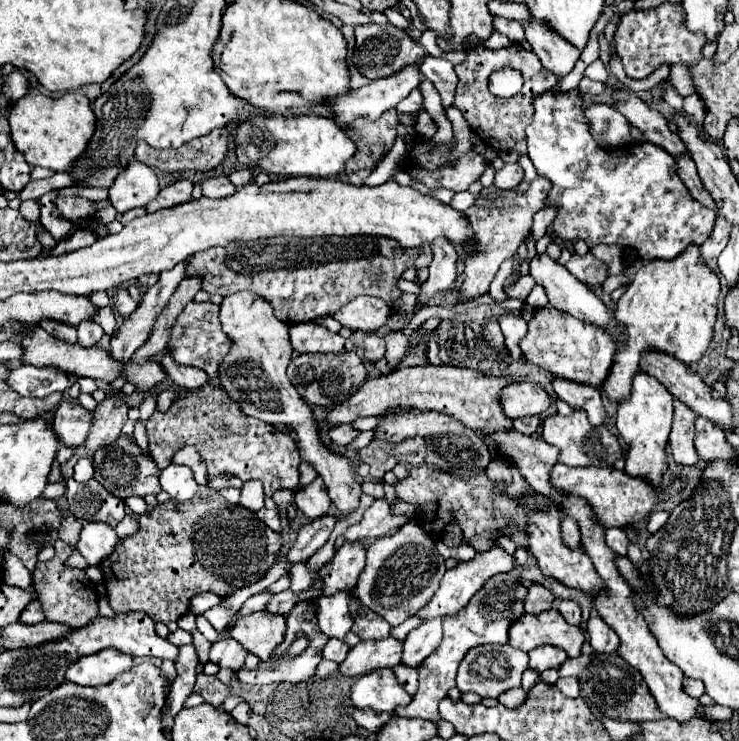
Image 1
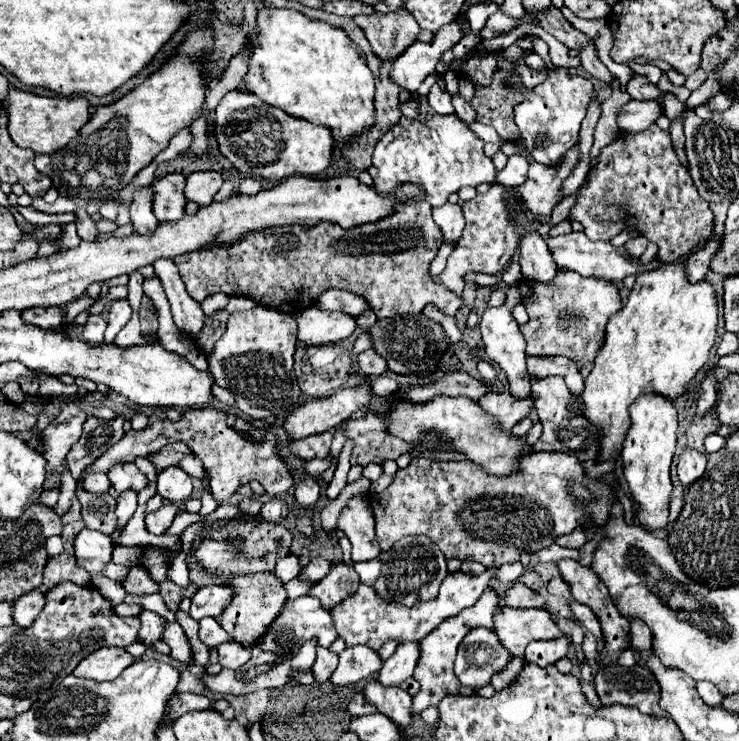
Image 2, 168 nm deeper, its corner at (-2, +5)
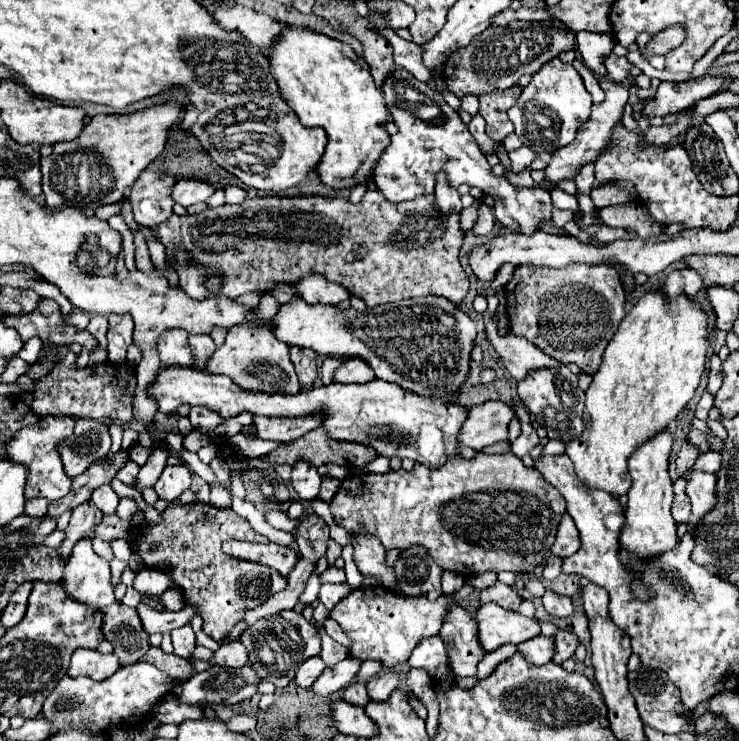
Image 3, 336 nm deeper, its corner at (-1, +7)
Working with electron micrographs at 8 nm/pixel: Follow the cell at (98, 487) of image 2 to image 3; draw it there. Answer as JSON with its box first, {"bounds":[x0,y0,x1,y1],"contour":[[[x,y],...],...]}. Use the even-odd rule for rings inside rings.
{"bounds":[91,485,119,515],"contour":[[[103,485],[97,487],[91,495],[91,501],[95,503],[95,507],[103,513],[103,515],[115,515],[117,505],[119,505],[119,497],[117,493],[111,489],[111,485]]]}

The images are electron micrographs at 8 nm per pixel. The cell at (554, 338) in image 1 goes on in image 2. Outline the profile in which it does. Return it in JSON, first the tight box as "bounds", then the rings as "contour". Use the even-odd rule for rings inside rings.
{"bounds":[518,271,622,377],"contour":[[[560,271],[560,277],[556,277],[552,285],[540,285],[538,281],[528,279],[520,279],[518,285],[522,305],[530,317],[526,325],[520,325],[526,339],[526,355],[564,355],[572,359],[582,377],[586,377],[600,347],[604,345],[608,319],[622,309],[616,285],[596,277],[580,277],[568,271]]]}

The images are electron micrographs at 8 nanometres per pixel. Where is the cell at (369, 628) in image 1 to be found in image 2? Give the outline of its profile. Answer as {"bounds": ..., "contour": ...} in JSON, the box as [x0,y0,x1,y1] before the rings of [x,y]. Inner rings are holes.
{"bounds":[332,567,498,651],"contour":[[[488,567],[480,575],[464,573],[464,571],[448,573],[446,579],[440,585],[440,591],[438,591],[436,599],[432,599],[428,603],[416,603],[410,609],[404,609],[404,607],[392,605],[392,603],[384,603],[384,599],[380,599],[370,585],[362,583],[352,597],[346,597],[344,601],[340,601],[340,605],[336,605],[332,609],[332,617],[336,621],[338,635],[346,641],[348,647],[362,643],[362,645],[368,645],[376,651],[388,639],[398,639],[400,643],[412,641],[412,639],[424,639],[444,619],[454,617],[456,613],[464,611],[466,607],[472,607],[478,601],[478,597],[484,593],[484,589],[488,587],[488,581],[496,575],[496,571],[498,571],[498,567]]]}

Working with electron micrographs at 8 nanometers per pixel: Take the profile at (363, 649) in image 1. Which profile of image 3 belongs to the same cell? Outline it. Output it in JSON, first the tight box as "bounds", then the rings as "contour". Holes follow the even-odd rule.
{"bounds":[311,657,361,697],"contour":[[[355,657],[343,659],[343,661],[339,661],[337,665],[327,667],[327,669],[315,679],[315,683],[313,683],[311,689],[313,689],[317,695],[325,695],[325,697],[327,697],[327,695],[335,695],[335,693],[343,691],[343,687],[349,685],[349,683],[355,679],[359,667],[361,667],[361,661],[359,661],[359,659],[355,659]]]}

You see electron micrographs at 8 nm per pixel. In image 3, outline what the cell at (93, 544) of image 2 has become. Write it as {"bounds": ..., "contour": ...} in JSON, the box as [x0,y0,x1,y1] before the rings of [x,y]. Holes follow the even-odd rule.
{"bounds":[61,539,115,609],"contour":[[[81,539],[65,565],[61,585],[67,595],[93,609],[103,609],[115,603],[111,589],[109,563],[95,555],[91,539]]]}

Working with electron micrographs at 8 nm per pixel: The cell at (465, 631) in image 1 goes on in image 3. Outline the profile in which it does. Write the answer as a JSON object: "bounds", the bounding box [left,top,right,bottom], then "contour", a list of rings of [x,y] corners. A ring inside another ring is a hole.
{"bounds":[409,635,449,681],"contour":[[[439,635],[423,639],[409,657],[409,667],[423,667],[429,671],[433,681],[441,681],[449,669],[449,659]]]}

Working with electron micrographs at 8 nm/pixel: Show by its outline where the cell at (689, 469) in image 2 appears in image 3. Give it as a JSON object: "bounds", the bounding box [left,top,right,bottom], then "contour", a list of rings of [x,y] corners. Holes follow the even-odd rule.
{"bounds":[685,471,717,519],"contour":[[[687,471],[685,475],[689,477],[687,495],[691,499],[693,515],[695,519],[703,519],[717,505],[717,491],[715,491],[717,477],[705,471]]]}

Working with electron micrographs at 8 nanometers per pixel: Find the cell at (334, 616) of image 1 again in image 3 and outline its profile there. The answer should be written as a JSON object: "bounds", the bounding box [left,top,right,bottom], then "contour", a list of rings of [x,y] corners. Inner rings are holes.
{"bounds":[241,611,321,689],"contour":[[[283,611],[283,615],[275,615],[275,619],[263,619],[261,623],[255,623],[241,635],[241,643],[249,649],[249,663],[257,677],[271,681],[277,689],[285,689],[293,681],[299,663],[319,655],[321,651],[319,631],[295,611]]]}

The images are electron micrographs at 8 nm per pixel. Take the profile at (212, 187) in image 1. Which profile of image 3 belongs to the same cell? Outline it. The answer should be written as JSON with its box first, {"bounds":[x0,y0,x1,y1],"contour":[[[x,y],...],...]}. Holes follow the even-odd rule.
{"bounds":[173,179,215,207],"contour":[[[177,179],[173,185],[173,199],[175,203],[187,207],[199,201],[207,201],[211,195],[215,193],[215,189],[203,181],[195,181],[195,179]]]}

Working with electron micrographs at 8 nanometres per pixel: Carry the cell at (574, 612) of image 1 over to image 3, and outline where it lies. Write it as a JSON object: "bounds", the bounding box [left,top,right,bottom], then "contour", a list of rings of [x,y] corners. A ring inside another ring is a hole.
{"bounds":[553,629,579,665],"contour":[[[559,629],[557,635],[555,635],[555,657],[553,657],[553,661],[557,665],[561,665],[569,657],[573,657],[577,645],[579,645],[579,641],[577,641],[577,637],[573,633]]]}

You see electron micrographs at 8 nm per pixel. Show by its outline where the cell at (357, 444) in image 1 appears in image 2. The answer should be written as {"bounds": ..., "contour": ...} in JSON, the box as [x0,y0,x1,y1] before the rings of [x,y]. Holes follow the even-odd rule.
{"bounds":[304,455,332,475],"contour":[[[332,455],[324,459],[310,459],[304,463],[304,471],[308,471],[310,475],[322,475],[326,469],[330,469],[330,465],[332,465]]]}

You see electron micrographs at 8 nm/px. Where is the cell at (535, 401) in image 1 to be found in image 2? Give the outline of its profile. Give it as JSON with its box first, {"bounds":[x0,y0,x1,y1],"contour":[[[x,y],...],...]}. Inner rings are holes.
{"bounds":[478,391,534,429],"contour":[[[490,391],[484,397],[480,397],[478,403],[484,411],[494,415],[500,421],[500,427],[504,427],[504,429],[512,429],[520,419],[528,417],[530,411],[534,409],[532,395],[528,395],[524,399],[516,399],[510,391],[502,391],[502,393]]]}

